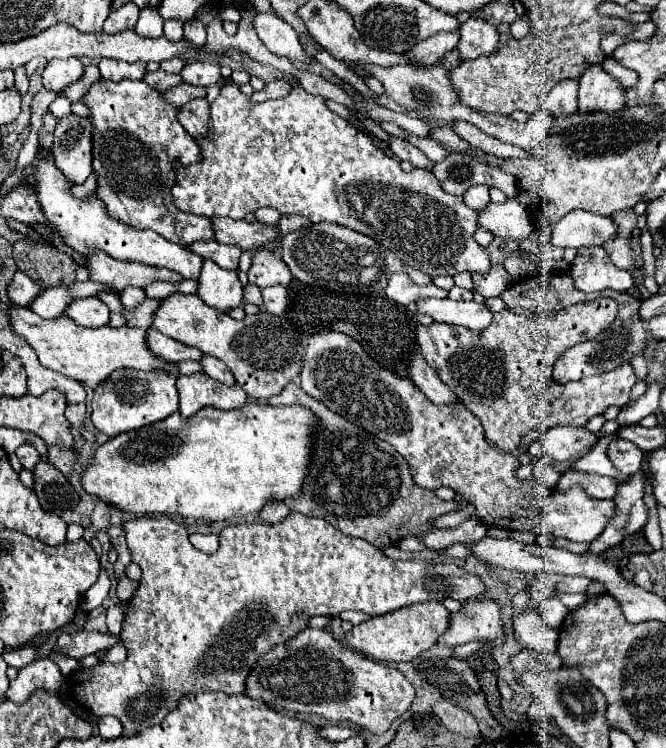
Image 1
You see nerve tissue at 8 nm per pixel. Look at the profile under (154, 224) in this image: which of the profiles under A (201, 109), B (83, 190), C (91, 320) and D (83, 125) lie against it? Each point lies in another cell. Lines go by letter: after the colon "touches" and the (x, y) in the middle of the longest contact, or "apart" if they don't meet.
A: touches (183, 126)
B: touches (96, 181)
C: apart
D: touches (91, 143)

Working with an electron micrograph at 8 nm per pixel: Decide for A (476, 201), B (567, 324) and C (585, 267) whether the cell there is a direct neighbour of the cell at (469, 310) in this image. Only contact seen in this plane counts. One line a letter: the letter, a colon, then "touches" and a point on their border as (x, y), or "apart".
A: apart
B: touches (465, 326)
C: apart

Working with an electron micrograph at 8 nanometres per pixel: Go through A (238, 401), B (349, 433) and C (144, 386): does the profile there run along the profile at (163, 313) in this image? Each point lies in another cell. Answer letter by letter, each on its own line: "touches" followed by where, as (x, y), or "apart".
A: touches (242, 388)
B: touches (282, 389)
C: apart

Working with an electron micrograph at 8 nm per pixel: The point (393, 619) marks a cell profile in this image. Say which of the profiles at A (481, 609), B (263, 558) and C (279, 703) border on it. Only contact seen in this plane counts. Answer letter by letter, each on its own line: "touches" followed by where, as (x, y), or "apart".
A: touches (447, 628)
B: touches (407, 605)
C: touches (366, 655)

